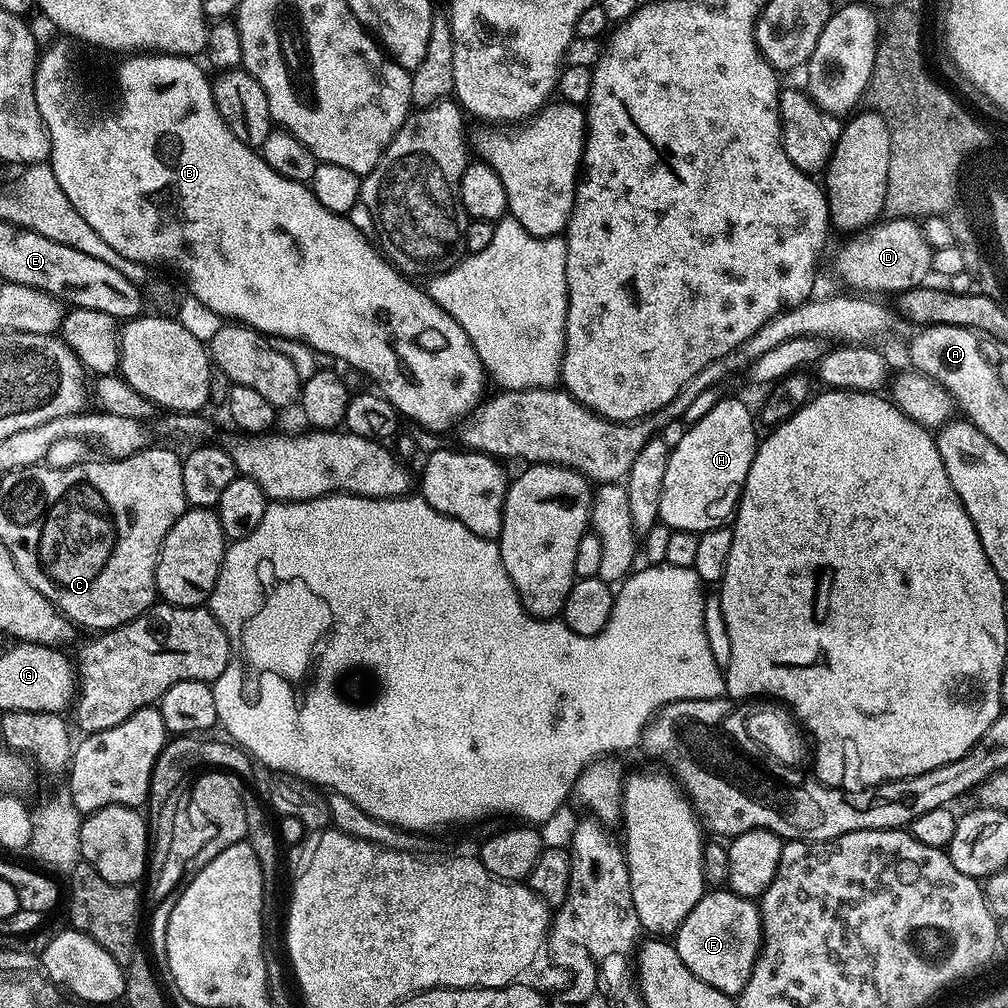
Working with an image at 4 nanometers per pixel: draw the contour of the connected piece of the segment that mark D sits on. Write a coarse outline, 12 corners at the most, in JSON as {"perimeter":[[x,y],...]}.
{"perimeter":[[912,218],[847,237],[832,268],[856,294],[908,292],[934,249]]}

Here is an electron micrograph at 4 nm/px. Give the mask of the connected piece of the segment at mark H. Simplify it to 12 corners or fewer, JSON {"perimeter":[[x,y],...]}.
{"perimeter":[[720,400],[671,445],[659,523],[733,519],[754,462],[754,412]]}

